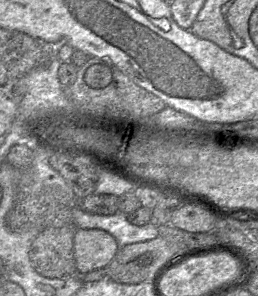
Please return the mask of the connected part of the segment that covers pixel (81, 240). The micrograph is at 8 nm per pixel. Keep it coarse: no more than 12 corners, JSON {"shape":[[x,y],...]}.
{"shape":[[76,229],[78,275],[105,268],[119,250],[101,229]]}

